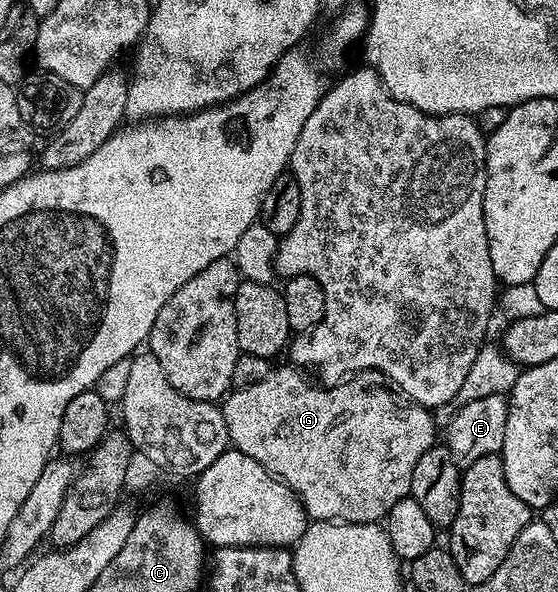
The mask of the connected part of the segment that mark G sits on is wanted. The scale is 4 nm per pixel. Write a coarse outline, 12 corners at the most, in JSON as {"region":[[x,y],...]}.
{"region":[[363,370],[236,387],[232,449],[310,519],[380,523],[438,441]]}

